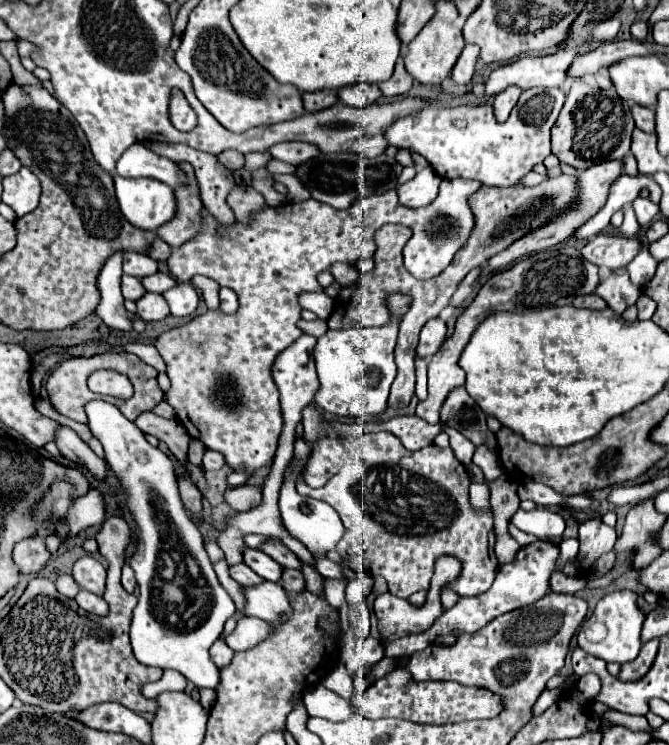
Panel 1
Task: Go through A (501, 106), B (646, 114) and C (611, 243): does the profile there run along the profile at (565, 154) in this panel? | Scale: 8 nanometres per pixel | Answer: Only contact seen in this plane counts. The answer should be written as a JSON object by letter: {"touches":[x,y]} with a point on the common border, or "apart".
{"A":"apart","B":{"touches":[632,115]},"C":"apart"}

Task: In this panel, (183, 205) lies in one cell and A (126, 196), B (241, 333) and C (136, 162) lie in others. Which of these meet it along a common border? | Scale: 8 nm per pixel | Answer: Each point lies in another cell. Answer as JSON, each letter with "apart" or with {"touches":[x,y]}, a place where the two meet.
{"A":{"touches":[174,213]},"B":{"touches":[195,234]},"C":{"touches":[183,171]}}

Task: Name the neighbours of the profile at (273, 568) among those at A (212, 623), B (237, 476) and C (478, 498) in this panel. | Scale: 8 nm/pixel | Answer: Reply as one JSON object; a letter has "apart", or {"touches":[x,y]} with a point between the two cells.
{"A":"apart","B":"apart","C":"apart"}

